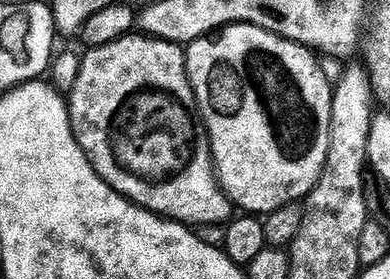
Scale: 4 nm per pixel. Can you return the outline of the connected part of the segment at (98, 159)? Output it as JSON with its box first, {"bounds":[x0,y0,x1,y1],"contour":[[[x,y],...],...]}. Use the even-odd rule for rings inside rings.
{"bounds":[67,32,235,228],"contour":[[[130,32],[113,42],[86,49],[79,80],[75,80],[75,88],[67,96],[67,105],[73,135],[87,160],[101,179],[127,201],[190,228],[220,227],[234,217],[235,207],[217,182],[209,140],[195,113],[197,101],[187,76],[185,50],[178,43]]]}

